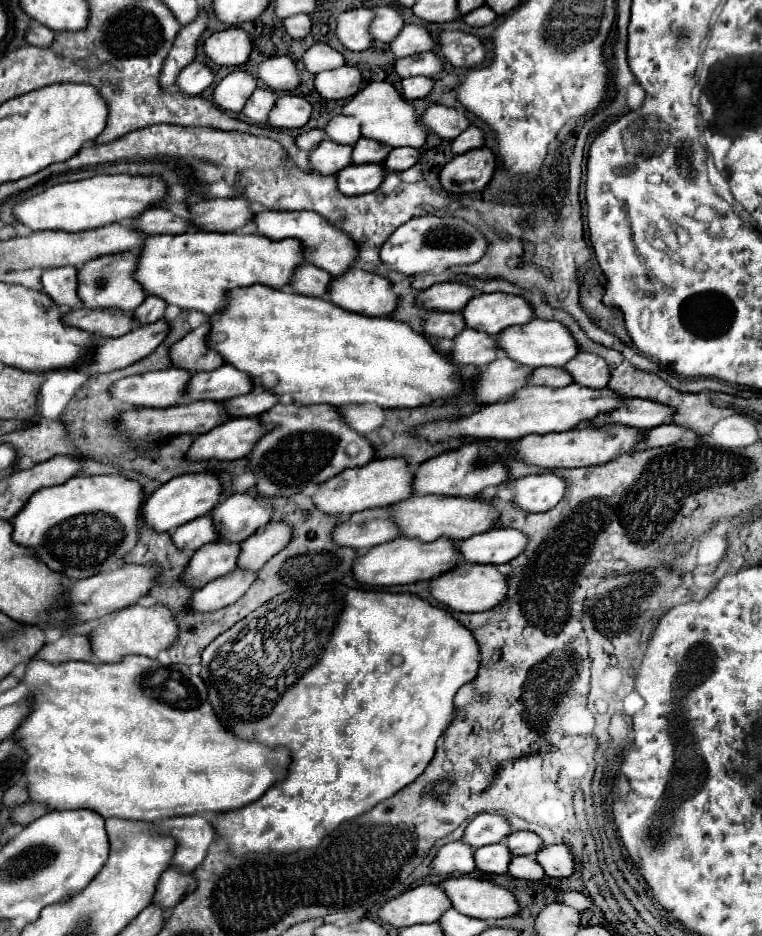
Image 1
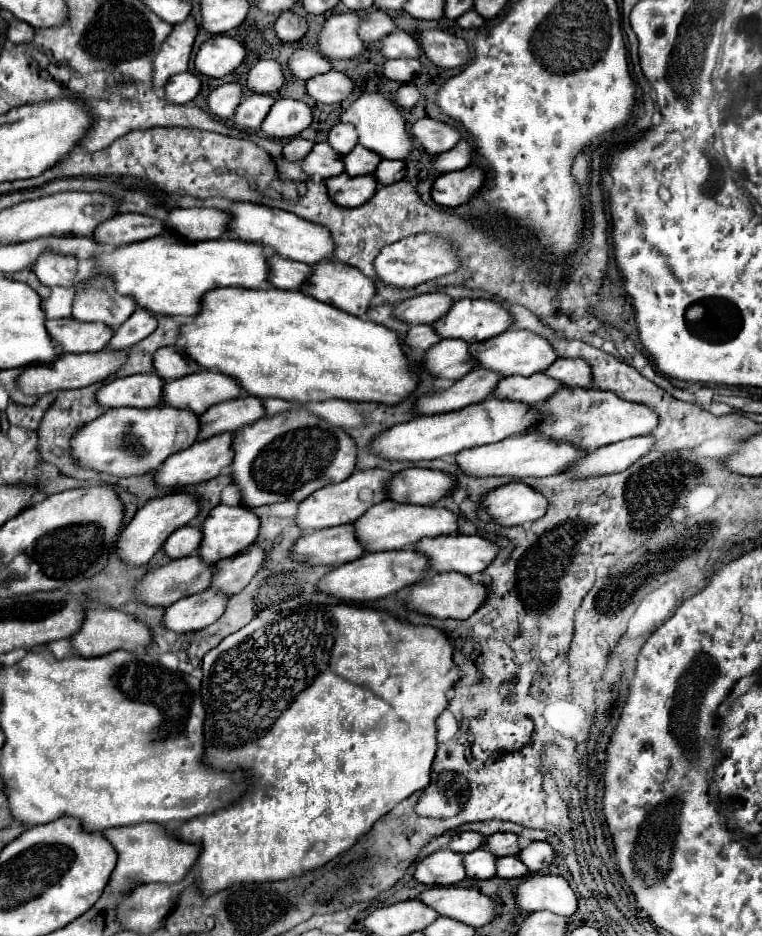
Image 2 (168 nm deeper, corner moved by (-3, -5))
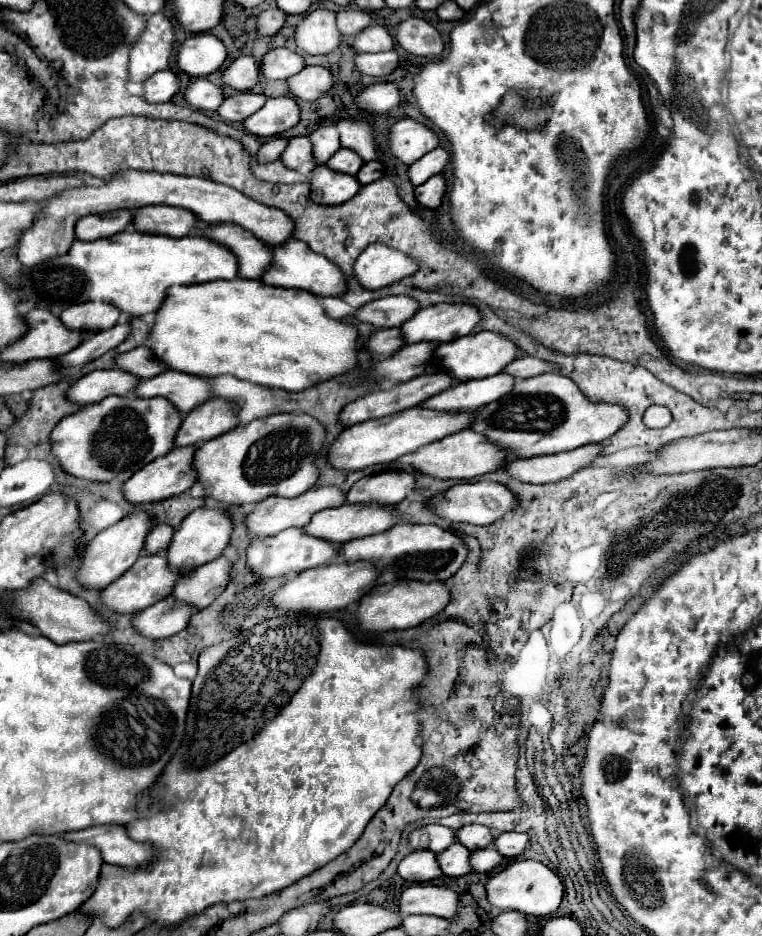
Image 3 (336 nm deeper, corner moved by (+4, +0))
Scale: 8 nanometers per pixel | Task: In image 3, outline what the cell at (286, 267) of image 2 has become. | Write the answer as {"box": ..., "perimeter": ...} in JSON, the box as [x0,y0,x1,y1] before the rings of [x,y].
{"box":[203,224,271,278],"perimeter":[[[213,224],[203,230],[205,238],[211,238],[213,242],[219,242],[221,246],[227,246],[235,256],[239,264],[239,276],[243,278],[261,278],[261,274],[271,264],[271,248],[245,228],[239,228],[237,224]]]}

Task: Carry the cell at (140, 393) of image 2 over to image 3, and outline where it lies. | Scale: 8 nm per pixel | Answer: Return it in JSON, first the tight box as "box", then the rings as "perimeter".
{"box":[67,370,137,406],"perimeter":[[[95,370],[81,376],[75,384],[67,388],[67,398],[79,406],[101,402],[103,398],[117,394],[129,396],[137,386],[137,378],[123,370]]]}

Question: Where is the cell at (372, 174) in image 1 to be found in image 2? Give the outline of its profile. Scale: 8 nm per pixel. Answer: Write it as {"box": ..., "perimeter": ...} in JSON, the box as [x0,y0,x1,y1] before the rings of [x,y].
{"box":[326,173,378,207],"perimeter":[[[348,173],[326,179],[326,185],[332,201],[342,207],[364,205],[378,189],[374,177],[350,177]]]}

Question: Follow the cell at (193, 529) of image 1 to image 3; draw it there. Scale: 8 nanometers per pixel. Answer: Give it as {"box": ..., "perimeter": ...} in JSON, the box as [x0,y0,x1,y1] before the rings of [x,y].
{"box":[145,524,175,554],"perimeter":[[[155,524],[145,538],[145,552],[147,554],[159,554],[161,550],[165,550],[173,538],[173,532],[175,530],[167,524]]]}

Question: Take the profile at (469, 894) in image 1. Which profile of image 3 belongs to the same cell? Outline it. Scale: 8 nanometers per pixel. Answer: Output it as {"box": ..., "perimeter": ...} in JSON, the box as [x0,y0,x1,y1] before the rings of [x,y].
{"box":[399,884,459,918],"perimeter":[[[413,884],[403,890],[399,898],[401,916],[431,914],[439,918],[453,918],[459,910],[459,894],[447,886]]]}

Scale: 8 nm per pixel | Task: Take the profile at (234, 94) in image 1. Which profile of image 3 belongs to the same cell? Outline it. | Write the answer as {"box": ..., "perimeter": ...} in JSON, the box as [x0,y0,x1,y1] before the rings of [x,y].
{"box":[185,78,223,112],"perimeter":[[[199,78],[199,80],[191,82],[189,88],[185,90],[185,100],[189,106],[193,106],[197,110],[215,112],[219,108],[219,104],[223,102],[223,92],[219,86],[211,84],[209,80]]]}

